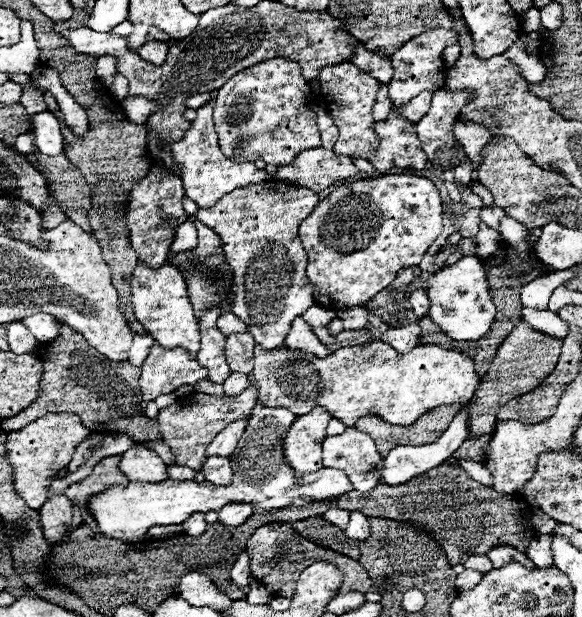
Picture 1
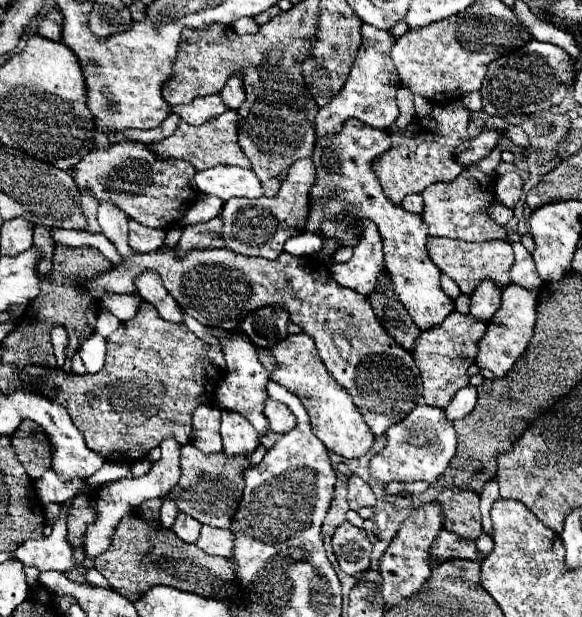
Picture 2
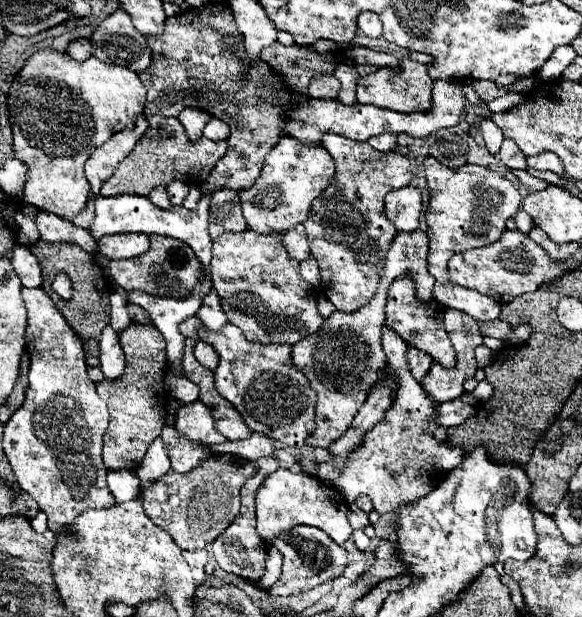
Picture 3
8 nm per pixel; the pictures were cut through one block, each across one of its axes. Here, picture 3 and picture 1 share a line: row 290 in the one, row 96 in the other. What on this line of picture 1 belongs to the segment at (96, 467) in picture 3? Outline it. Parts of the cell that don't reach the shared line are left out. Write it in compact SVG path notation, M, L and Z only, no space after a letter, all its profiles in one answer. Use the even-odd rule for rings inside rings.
M32 80L30 84L26 84L26 86L24 86L24 92L22 92L20 102L22 102L22 104L24 104L24 108L28 110L30 122L32 122L32 118L34 118L36 114L40 114L40 112L48 110L48 104L46 104L46 100L44 100L44 92L34 84L34 80Z

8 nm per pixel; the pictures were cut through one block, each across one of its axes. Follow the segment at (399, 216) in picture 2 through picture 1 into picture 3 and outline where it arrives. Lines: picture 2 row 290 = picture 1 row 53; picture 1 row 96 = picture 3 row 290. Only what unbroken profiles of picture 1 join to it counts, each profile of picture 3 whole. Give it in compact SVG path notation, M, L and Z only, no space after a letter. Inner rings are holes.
M398 278L390 290L388 290L388 304L386 304L386 328L394 330L406 344L426 352L428 356L434 358L444 368L454 368L456 366L456 350L442 326L444 320L444 308L436 302L430 304L420 304L416 300L414 292L414 282L410 278Z

